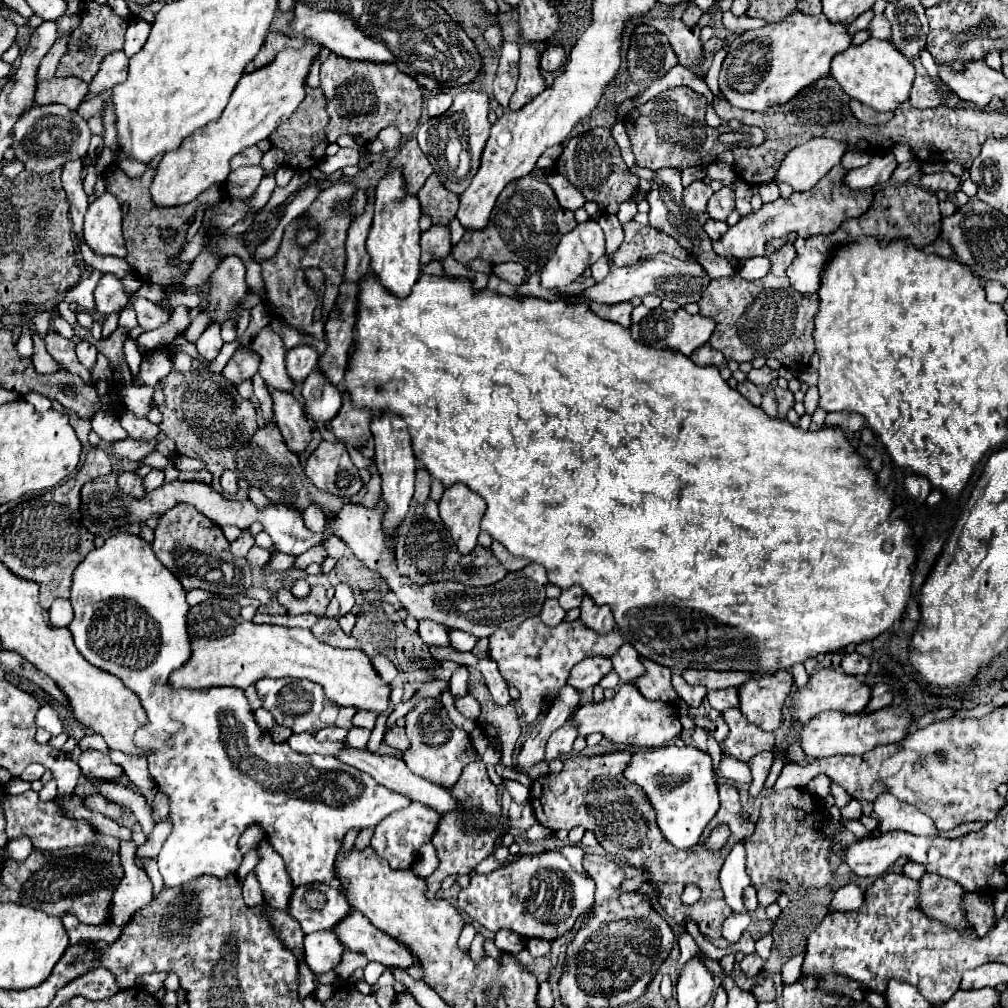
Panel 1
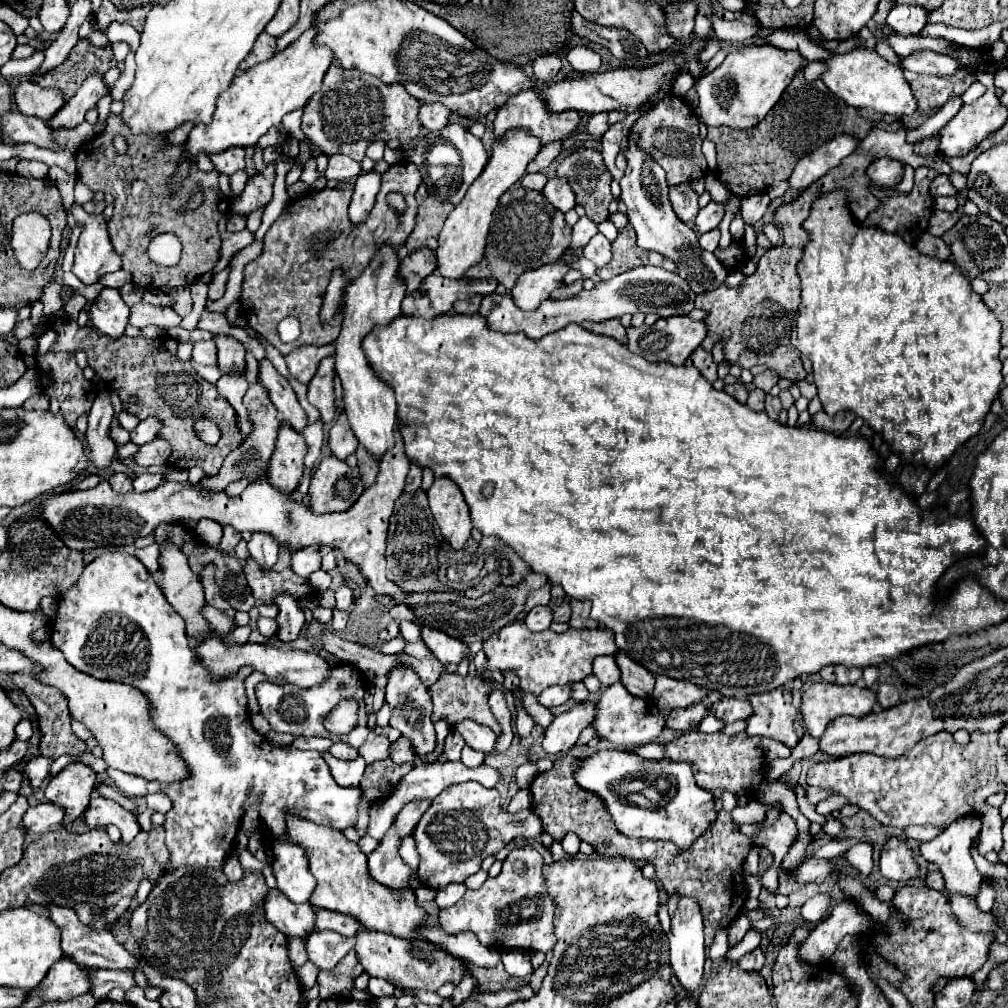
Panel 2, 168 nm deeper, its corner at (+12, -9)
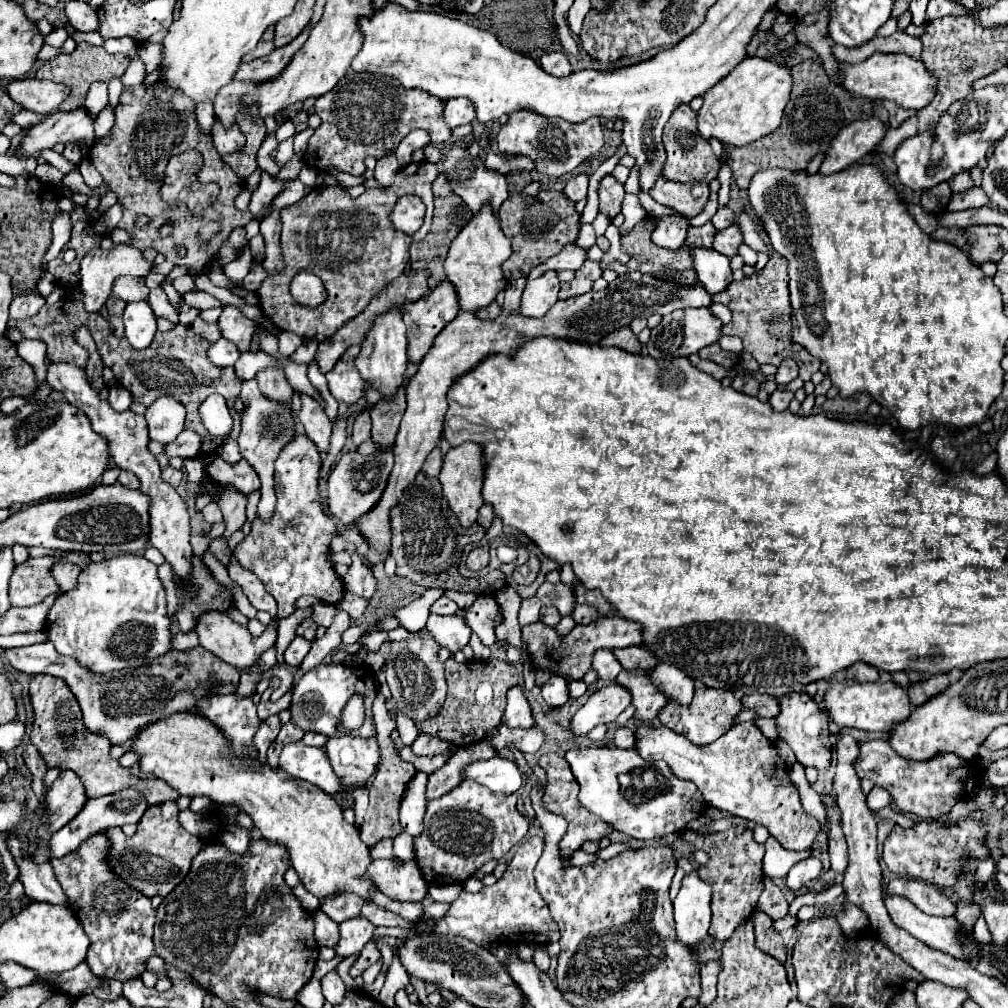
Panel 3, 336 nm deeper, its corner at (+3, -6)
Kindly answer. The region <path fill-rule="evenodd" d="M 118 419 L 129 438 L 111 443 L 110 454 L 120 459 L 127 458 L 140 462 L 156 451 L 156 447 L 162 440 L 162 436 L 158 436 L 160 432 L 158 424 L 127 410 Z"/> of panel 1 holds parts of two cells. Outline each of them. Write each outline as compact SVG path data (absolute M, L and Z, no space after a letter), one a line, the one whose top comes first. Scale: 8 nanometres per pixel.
M126 410L125 414L118 419L128 436L135 440L152 441L159 435L159 425L150 422L146 417L136 416L134 413Z
M157 436L157 438L152 441L135 440L129 437L111 443L109 452L120 459L127 458L134 462L140 462L143 458L147 458L147 456L156 451L156 447L161 440L162 436Z

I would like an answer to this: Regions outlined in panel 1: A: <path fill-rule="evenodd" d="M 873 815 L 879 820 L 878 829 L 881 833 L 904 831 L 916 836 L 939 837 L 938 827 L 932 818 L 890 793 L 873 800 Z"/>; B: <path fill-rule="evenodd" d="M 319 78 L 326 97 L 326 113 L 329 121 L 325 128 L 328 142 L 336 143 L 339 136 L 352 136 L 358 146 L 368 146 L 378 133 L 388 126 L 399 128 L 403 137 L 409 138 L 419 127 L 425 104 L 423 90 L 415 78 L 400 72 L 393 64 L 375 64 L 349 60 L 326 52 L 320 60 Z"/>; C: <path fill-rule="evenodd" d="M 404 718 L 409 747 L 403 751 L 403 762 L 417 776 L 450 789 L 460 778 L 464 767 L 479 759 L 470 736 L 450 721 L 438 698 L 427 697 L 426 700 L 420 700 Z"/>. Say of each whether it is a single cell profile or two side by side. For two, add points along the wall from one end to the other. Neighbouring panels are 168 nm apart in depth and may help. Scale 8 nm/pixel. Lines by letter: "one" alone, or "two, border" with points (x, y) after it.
A: one
B: one
C: one

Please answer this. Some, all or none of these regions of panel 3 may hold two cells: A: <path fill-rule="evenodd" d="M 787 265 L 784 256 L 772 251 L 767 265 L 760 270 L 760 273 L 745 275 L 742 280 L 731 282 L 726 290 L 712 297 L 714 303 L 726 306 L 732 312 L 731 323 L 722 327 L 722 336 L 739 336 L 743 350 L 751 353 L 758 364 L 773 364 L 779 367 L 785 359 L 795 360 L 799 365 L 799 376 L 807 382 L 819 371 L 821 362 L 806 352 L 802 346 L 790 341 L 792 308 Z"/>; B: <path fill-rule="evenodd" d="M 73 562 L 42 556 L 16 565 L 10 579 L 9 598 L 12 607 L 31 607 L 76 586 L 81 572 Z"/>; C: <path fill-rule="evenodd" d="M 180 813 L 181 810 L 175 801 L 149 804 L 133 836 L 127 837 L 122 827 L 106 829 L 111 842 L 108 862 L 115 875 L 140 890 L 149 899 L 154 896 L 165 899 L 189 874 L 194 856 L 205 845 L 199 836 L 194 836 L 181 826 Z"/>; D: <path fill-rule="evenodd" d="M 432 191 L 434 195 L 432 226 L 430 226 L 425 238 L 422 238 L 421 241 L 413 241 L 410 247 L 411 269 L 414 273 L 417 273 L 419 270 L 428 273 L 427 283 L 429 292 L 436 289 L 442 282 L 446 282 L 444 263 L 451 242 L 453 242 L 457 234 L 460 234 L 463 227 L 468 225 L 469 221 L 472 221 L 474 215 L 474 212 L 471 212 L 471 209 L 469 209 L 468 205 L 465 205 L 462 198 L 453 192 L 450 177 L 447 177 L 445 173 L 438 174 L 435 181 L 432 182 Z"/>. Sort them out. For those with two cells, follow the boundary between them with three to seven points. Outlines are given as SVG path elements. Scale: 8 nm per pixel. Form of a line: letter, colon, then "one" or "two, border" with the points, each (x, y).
A: one
B: two, border (57, 561), (49, 570), (61, 591)
C: one
D: one

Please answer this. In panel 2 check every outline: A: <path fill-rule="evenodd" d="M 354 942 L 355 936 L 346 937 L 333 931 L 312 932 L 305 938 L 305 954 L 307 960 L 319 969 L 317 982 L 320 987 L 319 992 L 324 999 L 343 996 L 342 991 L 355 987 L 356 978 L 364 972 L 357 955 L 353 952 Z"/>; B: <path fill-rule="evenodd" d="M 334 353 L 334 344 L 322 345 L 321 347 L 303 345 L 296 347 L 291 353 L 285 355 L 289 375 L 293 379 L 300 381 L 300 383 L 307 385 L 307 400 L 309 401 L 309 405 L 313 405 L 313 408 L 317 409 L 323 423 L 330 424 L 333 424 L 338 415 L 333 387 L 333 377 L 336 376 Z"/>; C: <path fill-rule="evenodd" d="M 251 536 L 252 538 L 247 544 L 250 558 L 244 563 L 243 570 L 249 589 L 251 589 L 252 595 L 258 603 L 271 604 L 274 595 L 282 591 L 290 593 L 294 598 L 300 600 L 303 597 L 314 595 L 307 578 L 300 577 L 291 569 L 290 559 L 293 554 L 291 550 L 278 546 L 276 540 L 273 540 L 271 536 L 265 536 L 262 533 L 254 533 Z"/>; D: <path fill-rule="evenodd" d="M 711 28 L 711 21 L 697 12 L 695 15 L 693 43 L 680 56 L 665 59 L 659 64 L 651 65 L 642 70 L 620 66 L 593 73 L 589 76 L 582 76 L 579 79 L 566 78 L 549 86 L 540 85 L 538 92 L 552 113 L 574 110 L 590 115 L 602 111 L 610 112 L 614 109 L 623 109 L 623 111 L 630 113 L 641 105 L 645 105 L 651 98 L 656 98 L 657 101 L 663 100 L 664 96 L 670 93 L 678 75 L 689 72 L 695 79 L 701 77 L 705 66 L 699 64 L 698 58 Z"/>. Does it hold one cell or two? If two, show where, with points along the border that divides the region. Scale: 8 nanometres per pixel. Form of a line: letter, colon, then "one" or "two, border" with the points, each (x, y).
A: two, border (352, 951), (350, 950), (332, 968), (319, 972)
B: two, border (332, 356), (326, 356), (317, 365), (307, 384)
C: two, border (280, 547), (278, 549), (277, 561), (268, 571), (264, 571), (250, 558)
D: one

